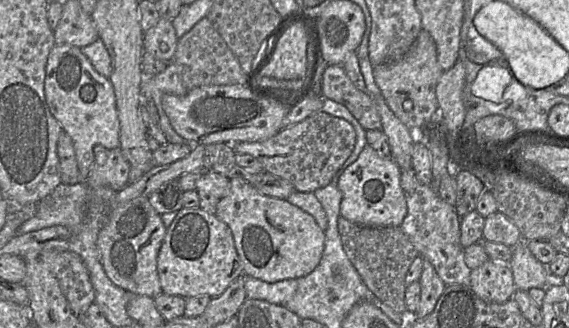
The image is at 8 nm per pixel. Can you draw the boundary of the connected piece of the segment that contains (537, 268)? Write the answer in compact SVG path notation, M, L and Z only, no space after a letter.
M525 241L513 247L509 266L516 290L528 292L532 288L546 289L553 282L548 267L531 253Z

